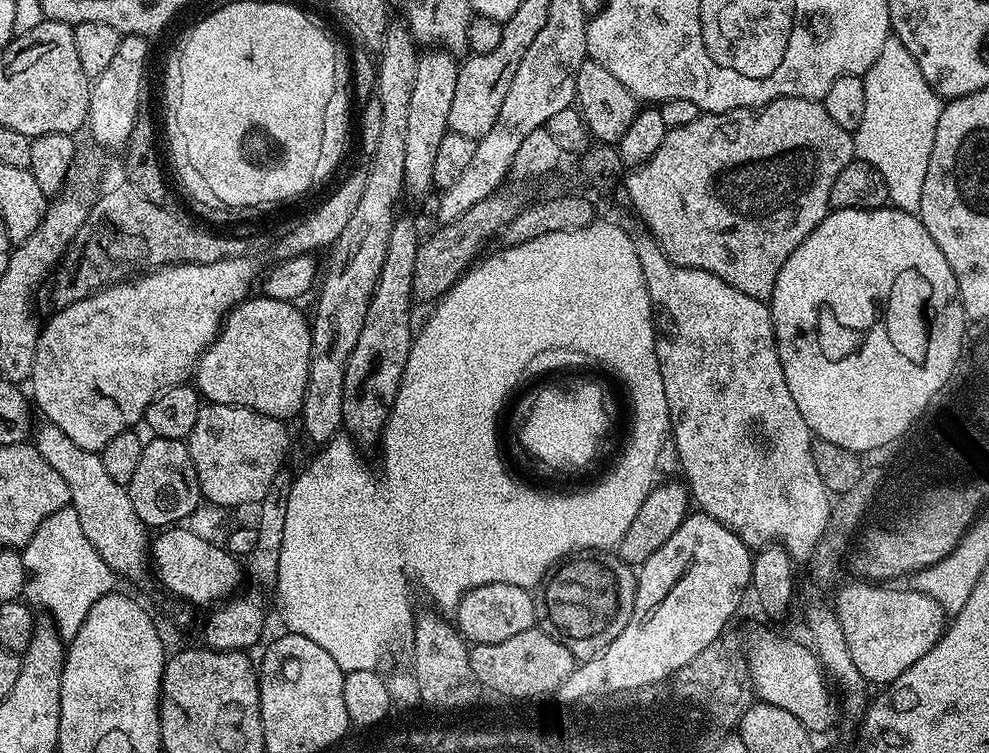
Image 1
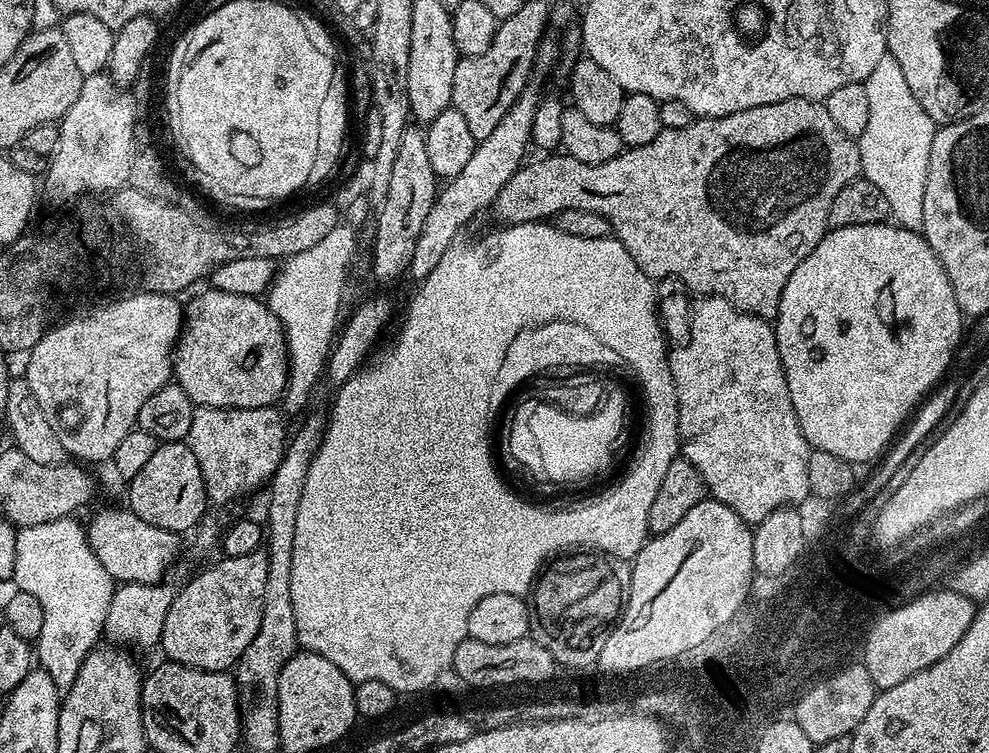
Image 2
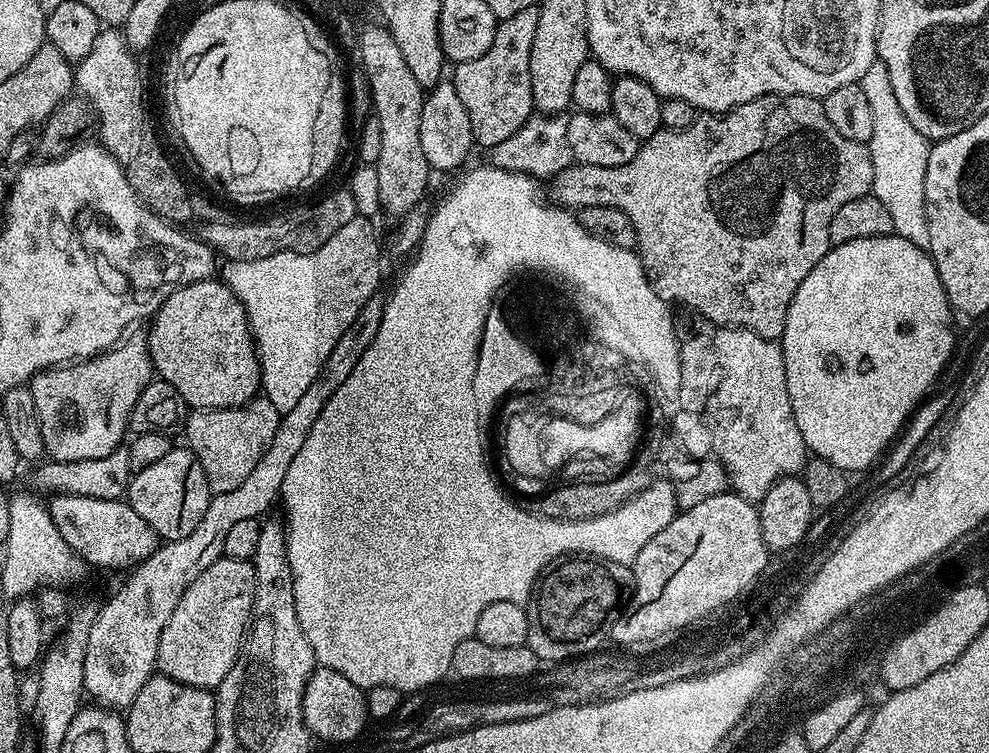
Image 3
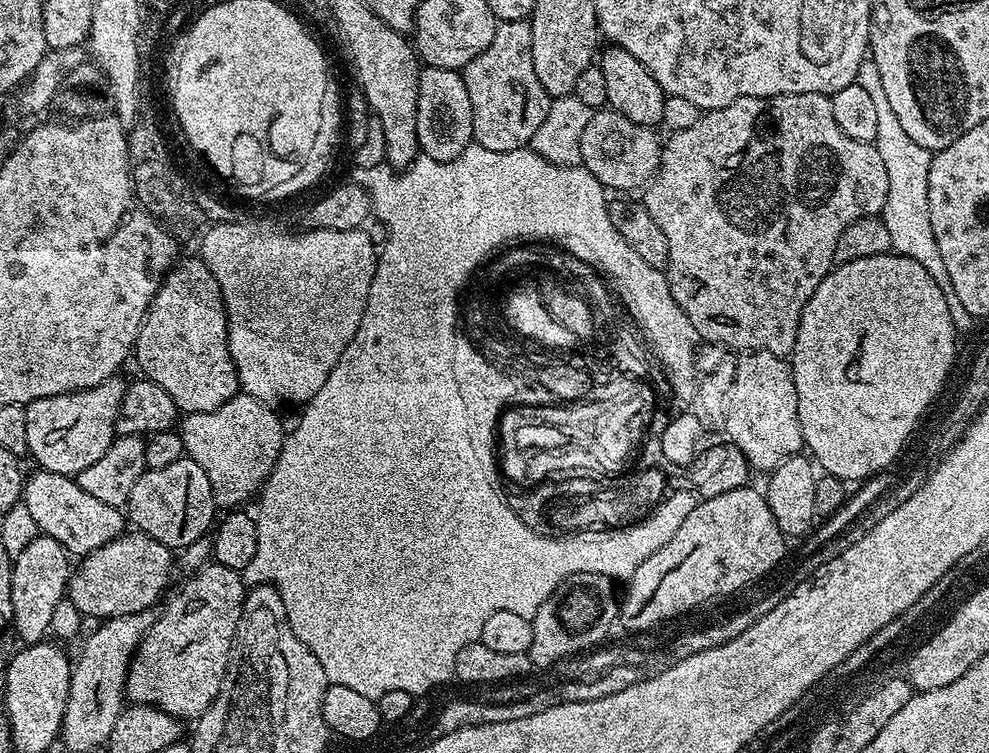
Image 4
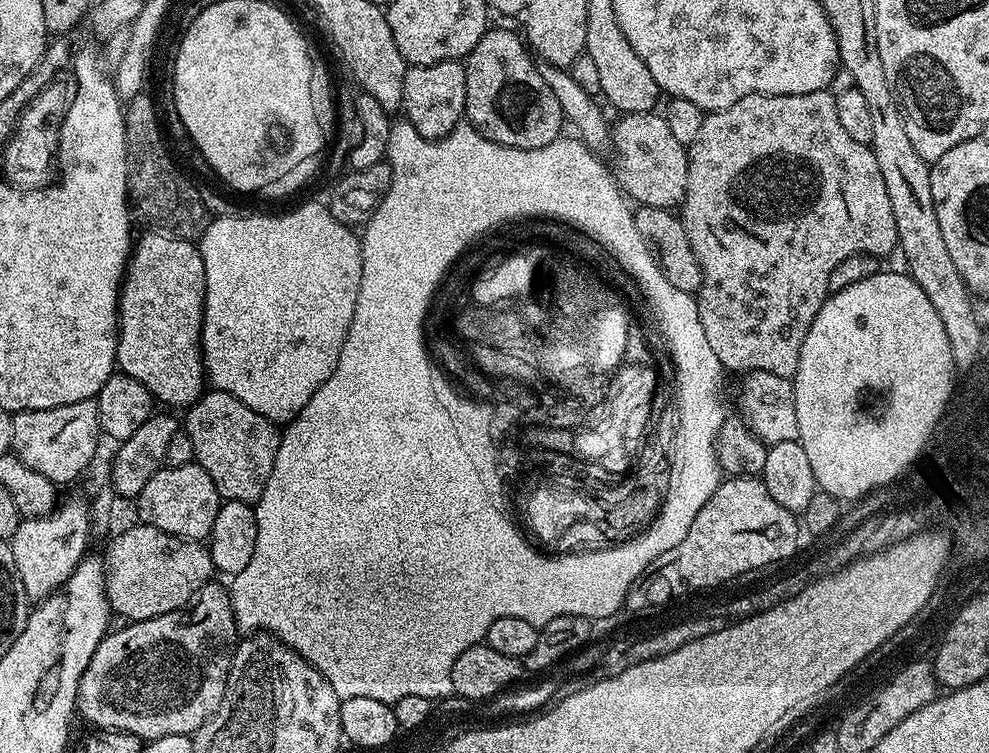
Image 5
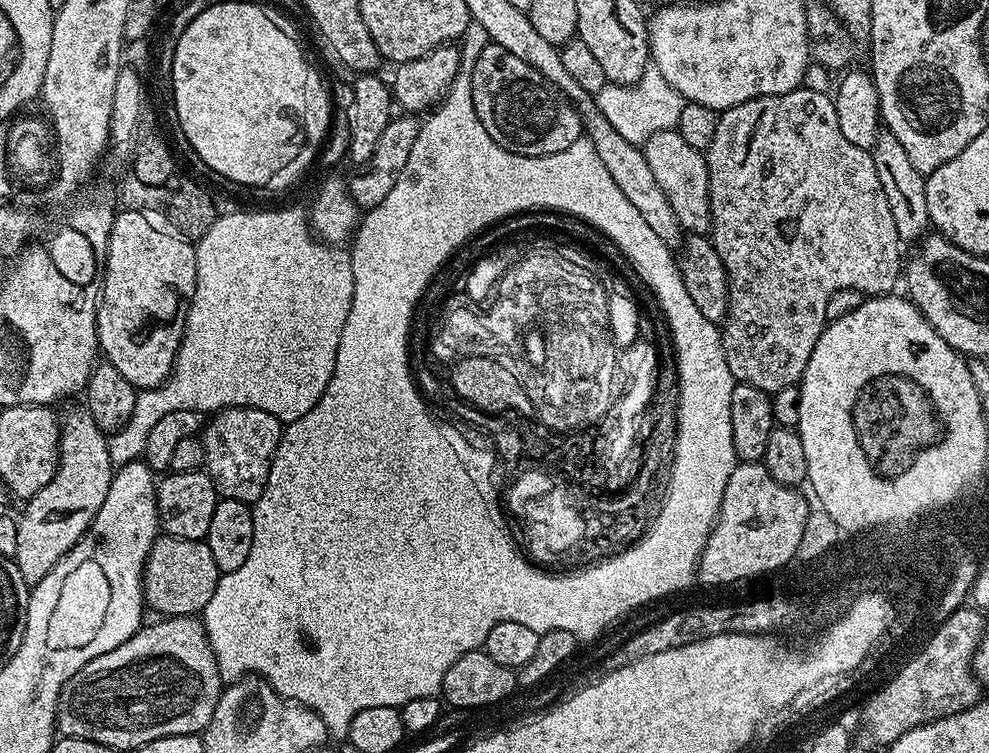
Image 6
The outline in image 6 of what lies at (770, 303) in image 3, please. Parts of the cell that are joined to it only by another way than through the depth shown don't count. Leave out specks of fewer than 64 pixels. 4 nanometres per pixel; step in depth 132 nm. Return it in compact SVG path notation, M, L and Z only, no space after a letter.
M806 86L787 92L784 95L762 96L750 99L738 106L724 109L719 113L717 131L714 140L705 152L710 177L712 226L710 239L718 250L718 258L722 258L722 266L726 266L728 275L728 314L722 324L722 339L726 362L730 366L733 381L758 386L758 390L769 394L787 393L795 389L804 379L806 362L810 362L810 354L814 354L814 346L826 327L826 302L838 290L853 288L864 293L865 297L883 296L891 293L896 283L902 280L902 241L894 226L894 214L890 214L890 202L886 202L886 194L882 190L882 182L878 178L878 170L874 170L871 151L852 145L841 133L836 117L833 97L820 90L812 90Z

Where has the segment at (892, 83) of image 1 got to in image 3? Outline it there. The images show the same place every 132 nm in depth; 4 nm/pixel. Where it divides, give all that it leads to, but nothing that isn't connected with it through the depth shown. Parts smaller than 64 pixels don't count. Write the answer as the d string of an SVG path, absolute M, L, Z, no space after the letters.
M879 58L859 80L874 113L874 134L870 138L868 153L874 162L874 182L871 195L886 206L894 221L894 233L914 242L914 246L927 250L930 246L930 226L926 222L926 166L930 141L914 128L910 118L902 112L894 86L890 84L890 70Z

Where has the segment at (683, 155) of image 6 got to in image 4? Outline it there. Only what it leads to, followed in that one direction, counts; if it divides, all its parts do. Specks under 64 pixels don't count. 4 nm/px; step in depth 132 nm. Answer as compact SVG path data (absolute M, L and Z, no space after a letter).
M611 110L593 111L582 133L580 164L605 189L617 188L620 194L631 193L631 188L643 189L660 168L662 140L656 137L656 131Z

